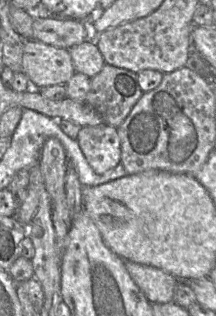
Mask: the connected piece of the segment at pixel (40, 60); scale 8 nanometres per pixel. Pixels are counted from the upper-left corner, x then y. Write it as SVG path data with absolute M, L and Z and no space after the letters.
M33 39L24 41L22 72L28 77L31 88L35 89L65 85L75 74L68 49Z

